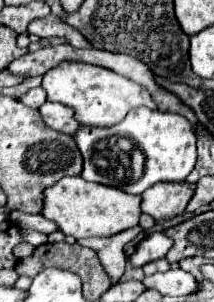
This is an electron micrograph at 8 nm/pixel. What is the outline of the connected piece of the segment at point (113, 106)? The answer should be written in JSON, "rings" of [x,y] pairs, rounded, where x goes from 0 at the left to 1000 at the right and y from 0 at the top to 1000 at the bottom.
{"rings":[[[299,202],[299,209],[243,222],[224,242],[206,242],[196,288],[224,308],[224,334],[280,334],[290,348],[336,354],[346,394],[393,421],[551,414],[570,401],[570,387],[626,354],[729,361],[729,341],[710,334],[701,308],[664,281],[645,281],[514,228],[439,222],[439,215],[374,209],[374,202]]]}

